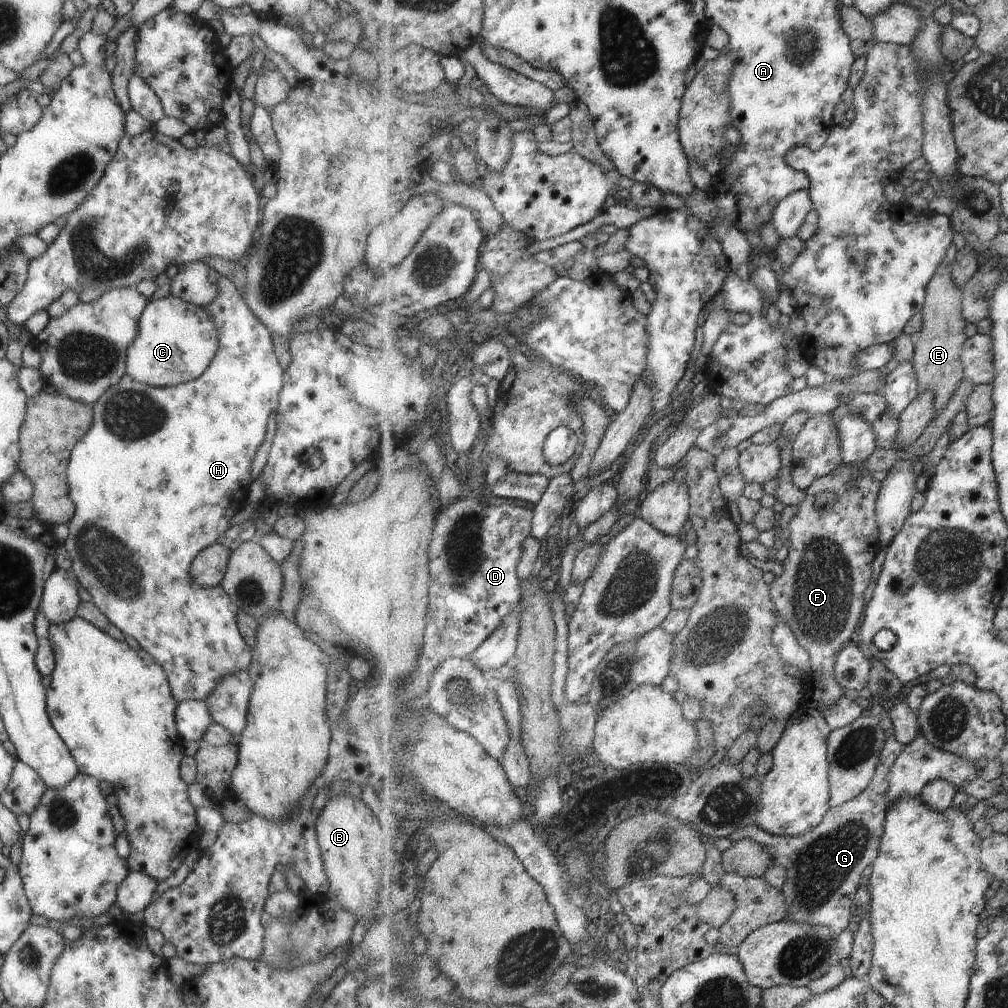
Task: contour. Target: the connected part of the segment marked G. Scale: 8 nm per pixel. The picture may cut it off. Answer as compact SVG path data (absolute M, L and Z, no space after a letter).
M889 735L869 788L844 805L831 806L824 821L804 835L780 837L755 824L739 829L729 837L732 843L744 838L761 843L772 855L775 864L787 869L788 880L782 890L788 906L788 920L813 926L828 926L835 936L851 926L853 894L859 890L859 883L865 881L865 868L872 865L879 856L886 818L891 807L887 794L892 766L904 752L904 747L895 735Z

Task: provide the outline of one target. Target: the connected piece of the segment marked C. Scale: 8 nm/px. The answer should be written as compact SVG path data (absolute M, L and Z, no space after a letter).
M174 297L149 299L137 321L137 334L129 343L125 373L152 387L170 387L197 378L209 366L218 349L214 322L204 307Z

